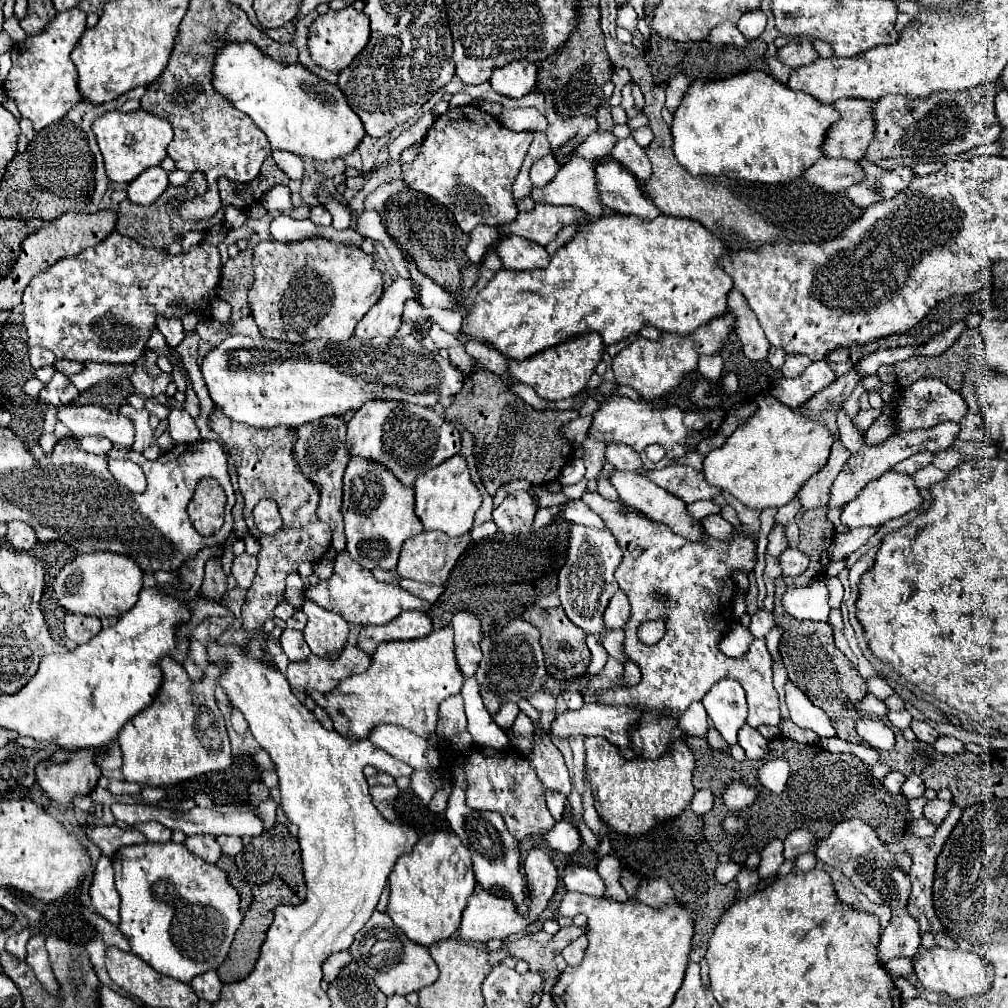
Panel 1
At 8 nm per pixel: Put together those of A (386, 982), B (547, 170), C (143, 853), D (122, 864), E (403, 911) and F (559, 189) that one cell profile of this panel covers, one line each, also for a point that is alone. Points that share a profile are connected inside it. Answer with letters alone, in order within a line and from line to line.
A
B
C D
E
F

